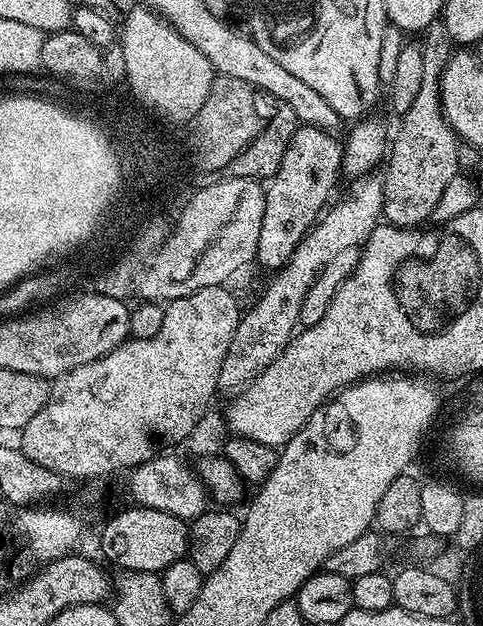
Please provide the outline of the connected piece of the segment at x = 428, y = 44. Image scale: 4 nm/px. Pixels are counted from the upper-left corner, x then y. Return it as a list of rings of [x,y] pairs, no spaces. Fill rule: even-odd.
[[[441,20],[429,24],[423,32],[420,46],[423,58],[423,80],[416,101],[412,101],[408,113],[400,116],[402,123],[398,132],[393,132],[385,160],[386,175],[382,181],[382,214],[391,227],[421,228],[424,221],[431,218],[437,201],[443,196],[448,183],[459,174],[458,147],[460,140],[448,125],[442,112],[440,85],[447,61],[453,54],[454,45],[448,37],[447,29]],[[422,38],[424,38],[422,40]]]

